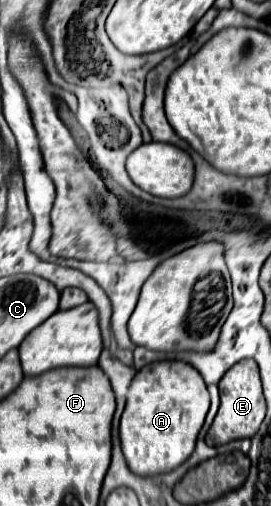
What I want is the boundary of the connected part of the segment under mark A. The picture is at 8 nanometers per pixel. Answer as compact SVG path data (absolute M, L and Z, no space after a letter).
M156 361L142 367L130 387L120 419L124 457L136 475L160 475L192 455L198 431L210 407L210 393L200 373L184 361Z

